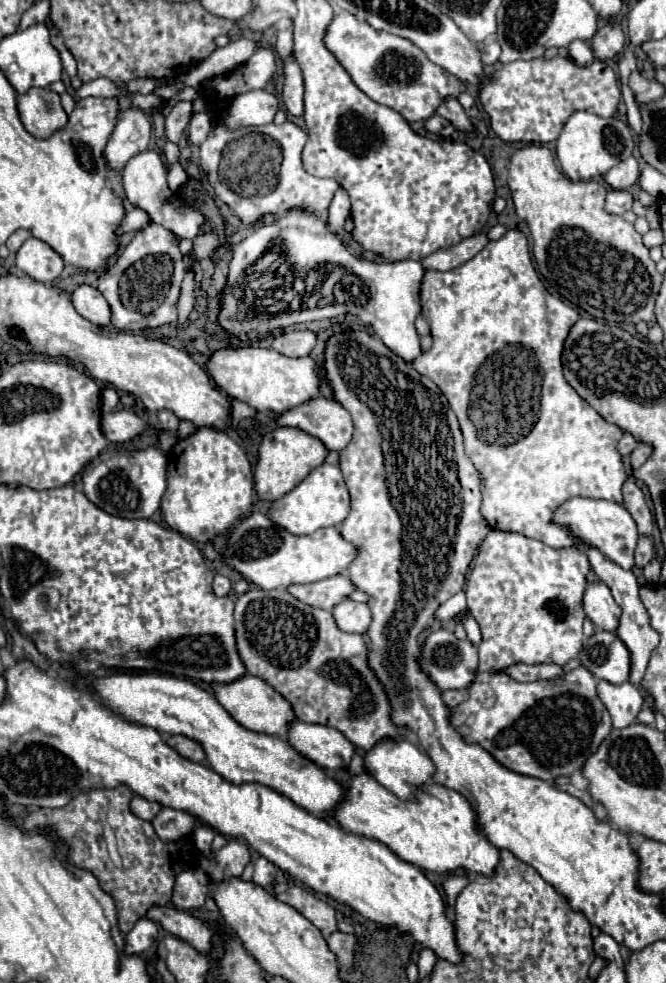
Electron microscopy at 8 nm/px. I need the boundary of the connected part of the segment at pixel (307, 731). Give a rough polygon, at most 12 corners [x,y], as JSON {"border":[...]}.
{"border":[[295,720],[289,744],[325,770],[355,746],[335,728]]}

